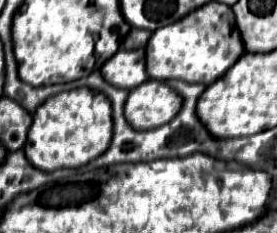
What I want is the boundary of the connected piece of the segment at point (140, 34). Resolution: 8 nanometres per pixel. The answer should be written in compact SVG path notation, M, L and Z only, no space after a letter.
M131 28L131 31L125 36L125 49L137 49L137 47L145 47L145 43L150 36L150 32L145 29Z

